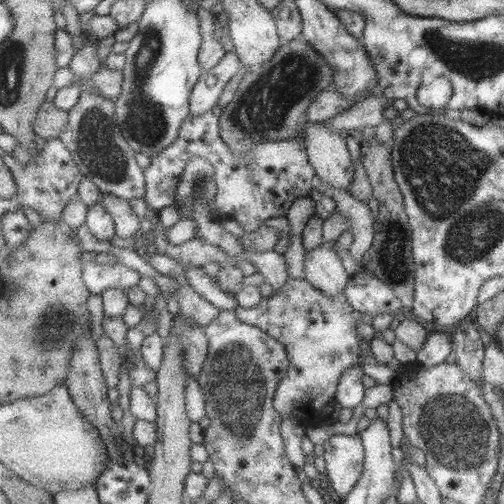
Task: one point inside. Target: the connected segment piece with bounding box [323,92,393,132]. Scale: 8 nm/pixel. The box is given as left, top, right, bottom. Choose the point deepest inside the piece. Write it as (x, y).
(369, 112)

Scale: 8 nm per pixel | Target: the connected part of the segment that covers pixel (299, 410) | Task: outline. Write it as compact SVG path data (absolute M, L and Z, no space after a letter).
M290 278L287 285L283 285L279 291L274 291L270 297L265 297L254 309L243 308L239 305L235 312L242 322L268 332L288 348L292 366L289 368L288 376L280 383L274 398L275 408L281 413L281 418L301 418L310 426L330 422L331 416L325 412L325 407L336 399L336 390L340 386L344 373L359 365L362 350L361 337L357 333L358 315L355 308L349 304L349 297L344 293L337 296L329 295L306 278Z

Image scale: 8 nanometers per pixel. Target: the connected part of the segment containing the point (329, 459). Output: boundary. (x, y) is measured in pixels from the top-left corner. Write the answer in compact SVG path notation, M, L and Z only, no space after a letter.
M332 436L323 446L331 492L343 502L364 473L366 451L362 436Z

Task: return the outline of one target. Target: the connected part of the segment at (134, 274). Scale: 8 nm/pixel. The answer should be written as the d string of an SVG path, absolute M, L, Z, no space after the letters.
M120 262L115 265L103 264L89 266L83 278L92 294L103 294L109 288L123 288L125 292L138 288L141 274L137 270L127 268Z

